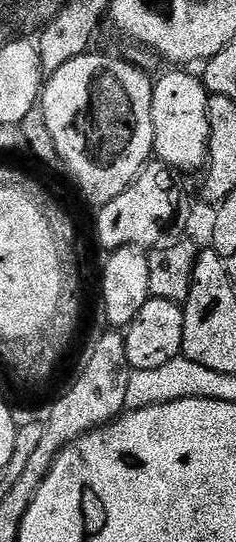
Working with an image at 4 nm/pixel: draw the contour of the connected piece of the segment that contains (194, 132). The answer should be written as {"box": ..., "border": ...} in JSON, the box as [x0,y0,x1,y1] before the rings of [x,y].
{"box":[153,71,209,171],"border":[[[171,71],[153,85],[154,156],[176,171],[204,168],[209,147],[209,96],[207,86],[191,71]]]}

